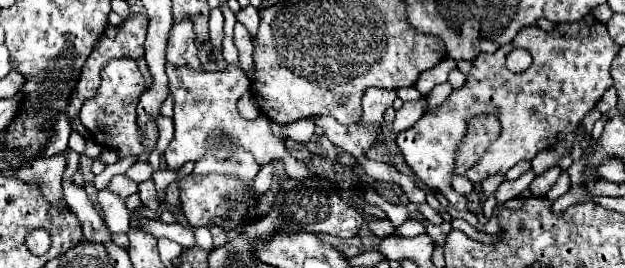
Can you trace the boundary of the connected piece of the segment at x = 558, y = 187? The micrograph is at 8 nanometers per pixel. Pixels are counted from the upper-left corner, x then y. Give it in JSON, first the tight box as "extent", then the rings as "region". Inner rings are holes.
{"extent":[545,172,569,204],"region":[[[561,172],[561,176],[559,176],[559,180],[553,184],[553,188],[545,194],[545,200],[549,200],[551,204],[559,198],[559,196],[563,196],[567,190],[569,190],[569,176],[565,174],[565,172]]]}

